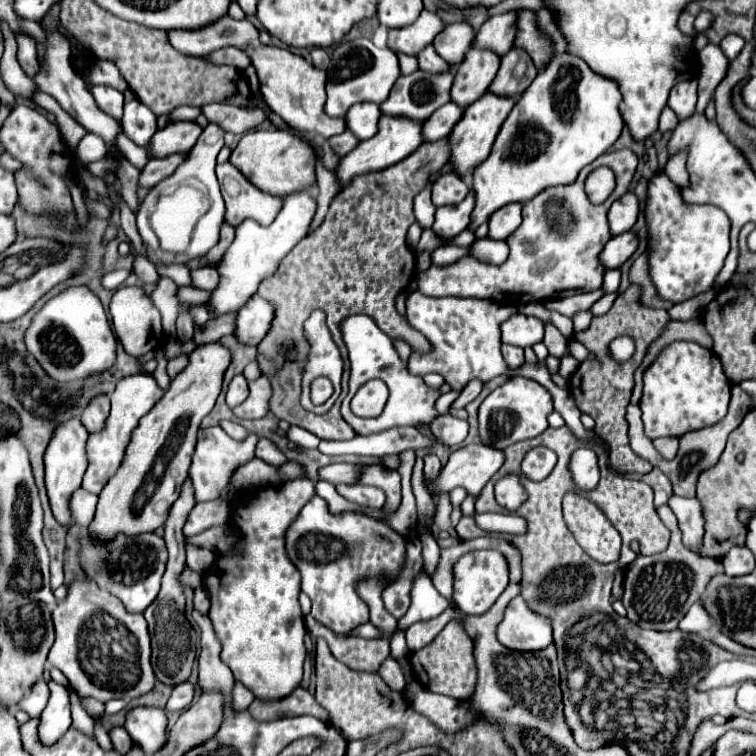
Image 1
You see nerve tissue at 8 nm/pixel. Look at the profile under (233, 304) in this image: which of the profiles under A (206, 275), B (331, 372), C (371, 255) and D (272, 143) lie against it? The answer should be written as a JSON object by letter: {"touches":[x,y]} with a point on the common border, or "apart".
{"A":{"touches":[219,281]},"B":"apart","C":{"touches":[279,262]},"D":{"touches":[299,191]}}

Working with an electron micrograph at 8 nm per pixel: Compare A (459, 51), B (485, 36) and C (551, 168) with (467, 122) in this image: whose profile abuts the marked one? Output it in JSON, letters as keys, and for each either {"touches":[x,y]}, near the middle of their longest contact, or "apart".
{"A":"apart","B":"apart","C":{"touches":[496,136]}}

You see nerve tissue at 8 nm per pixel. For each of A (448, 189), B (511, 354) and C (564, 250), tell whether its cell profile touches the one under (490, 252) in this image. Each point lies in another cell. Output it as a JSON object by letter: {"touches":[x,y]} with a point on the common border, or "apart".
{"A":"apart","B":"apart","C":{"touches":[490,262]}}

